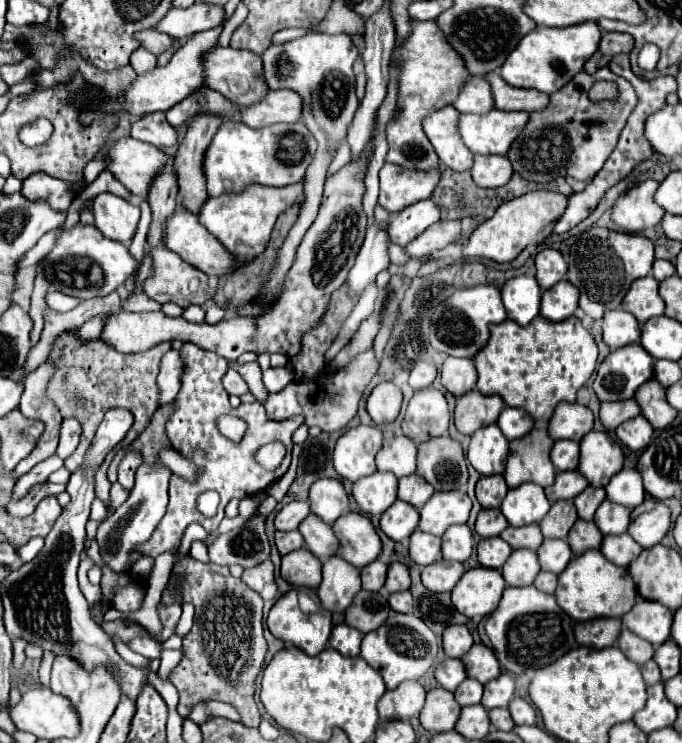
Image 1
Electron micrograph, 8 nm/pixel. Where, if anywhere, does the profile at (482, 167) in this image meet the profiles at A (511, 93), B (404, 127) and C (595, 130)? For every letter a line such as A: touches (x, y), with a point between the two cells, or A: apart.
A: apart
B: apart
C: touches (510, 163)

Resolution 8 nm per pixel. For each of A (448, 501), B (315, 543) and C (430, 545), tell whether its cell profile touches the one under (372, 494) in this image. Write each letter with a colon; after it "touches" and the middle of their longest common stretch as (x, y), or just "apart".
A: apart
B: apart
C: apart

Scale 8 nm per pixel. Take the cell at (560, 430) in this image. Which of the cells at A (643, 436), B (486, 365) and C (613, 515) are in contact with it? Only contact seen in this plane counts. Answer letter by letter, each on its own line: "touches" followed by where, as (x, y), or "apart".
A: apart
B: touches (556, 407)
C: apart

